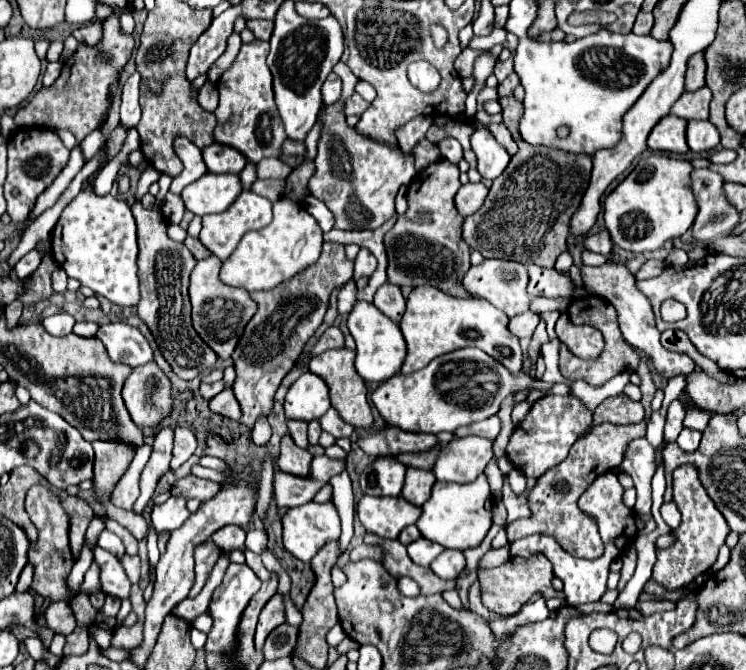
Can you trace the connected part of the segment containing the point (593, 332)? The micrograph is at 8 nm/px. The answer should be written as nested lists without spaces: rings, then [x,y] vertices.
[[[566,314],[558,318],[556,334],[580,358],[598,358],[604,348],[602,334],[596,328],[574,326]]]

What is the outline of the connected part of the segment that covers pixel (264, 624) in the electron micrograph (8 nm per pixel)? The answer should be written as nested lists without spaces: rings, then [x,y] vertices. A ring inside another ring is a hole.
[[[272,596],[266,602],[266,606],[262,608],[262,612],[260,612],[260,620],[258,620],[256,634],[254,634],[254,646],[256,646],[256,650],[262,650],[266,636],[278,624],[282,624],[282,622],[284,622],[284,616],[282,616],[282,600],[278,600],[278,596]]]

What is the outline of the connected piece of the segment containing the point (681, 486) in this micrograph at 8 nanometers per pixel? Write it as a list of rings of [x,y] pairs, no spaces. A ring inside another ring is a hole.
[[[680,466],[674,470],[674,502],[678,504],[678,510],[682,512],[682,522],[678,528],[672,530],[674,544],[668,548],[658,548],[658,560],[652,570],[652,580],[666,590],[678,590],[686,588],[690,582],[694,582],[696,576],[708,572],[714,562],[718,560],[720,546],[726,542],[726,536],[730,534],[730,526],[720,514],[720,510],[714,506],[706,490],[702,488],[698,480],[698,472],[690,466]],[[666,562],[672,570],[666,570]]]

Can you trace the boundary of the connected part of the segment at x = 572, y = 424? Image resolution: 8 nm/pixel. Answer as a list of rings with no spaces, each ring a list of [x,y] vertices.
[[[544,396],[534,402],[526,420],[516,426],[508,442],[506,456],[524,476],[538,478],[552,466],[558,466],[562,460],[566,460],[576,438],[585,433],[592,423],[592,415],[593,411],[586,410],[578,398],[570,400],[568,396]]]

